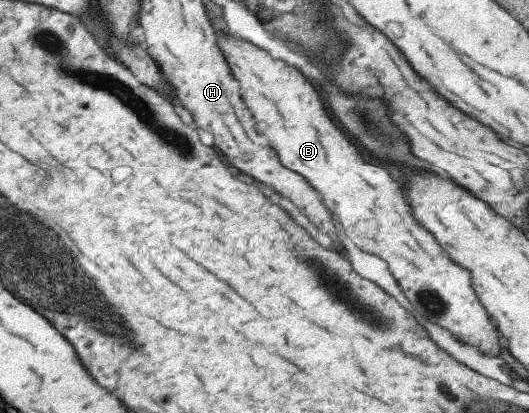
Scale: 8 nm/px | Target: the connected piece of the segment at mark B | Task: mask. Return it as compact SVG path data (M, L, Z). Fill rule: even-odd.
M222 31L217 32L217 47L221 49L227 61L231 75L239 83L241 99L247 103L247 109L253 111L251 115L255 119L255 131L267 138L283 167L301 175L306 179L306 183L315 189L322 204L335 219L339 230L345 233L345 237L349 237L349 241L357 245L361 251L377 255L387 263L393 279L401 287L401 293L417 313L421 313L431 323L449 329L453 337L459 337L461 341L477 347L481 354L500 356L497 355L497 333L493 325L489 325L487 311L479 305L479 301L473 295L469 271L453 265L447 259L447 255L443 255L444 251L439 247L439 243L433 241L433 237L413 221L413 215L409 215L411 211L403 201L399 185L387 175L387 171L377 165L363 163L357 147L333 125L329 113L323 109L323 101L317 95L315 87L309 81L305 81L305 77L297 69L289 67L281 59L271 59L267 51L247 43L245 39L235 39Z

